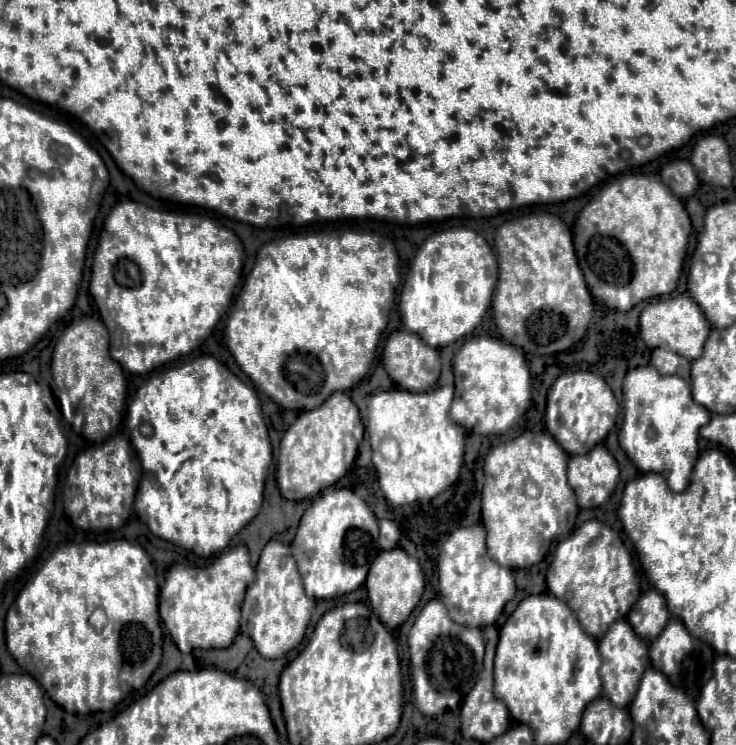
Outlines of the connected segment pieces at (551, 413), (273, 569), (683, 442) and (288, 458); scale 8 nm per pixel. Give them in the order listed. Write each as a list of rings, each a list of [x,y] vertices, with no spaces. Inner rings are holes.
[[[566,372],[558,376],[548,390],[545,427],[568,454],[590,452],[590,448],[600,444],[614,428],[616,416],[618,402],[610,386],[602,380],[602,376],[596,376],[592,372]]]
[[[270,540],[260,554],[256,580],[247,589],[242,604],[242,632],[252,638],[254,647],[264,658],[280,658],[302,642],[312,611],[319,601],[304,594],[302,578],[288,546]]]
[[[650,364],[630,370],[624,378],[622,392],[624,422],[618,434],[620,446],[640,472],[658,472],[674,492],[682,492],[698,458],[698,430],[710,420],[710,412],[692,400],[688,380],[660,376]]]
[[[334,392],[322,406],[302,412],[282,438],[282,454],[278,456],[276,468],[276,482],[282,496],[298,502],[336,484],[354,462],[362,436],[364,426],[358,408],[344,392]]]

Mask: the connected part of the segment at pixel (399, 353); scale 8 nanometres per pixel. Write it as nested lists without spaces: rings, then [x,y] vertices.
[[[398,330],[388,336],[384,350],[382,350],[382,364],[384,364],[384,370],[388,372],[388,376],[392,378],[392,382],[404,390],[410,390],[410,392],[430,390],[440,376],[438,350],[430,348],[418,336],[414,336],[412,332],[406,332],[406,330]]]

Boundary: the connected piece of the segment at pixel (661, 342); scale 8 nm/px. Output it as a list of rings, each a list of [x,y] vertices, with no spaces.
[[[682,294],[676,298],[658,300],[654,304],[648,304],[640,314],[640,332],[648,348],[668,348],[688,360],[694,360],[702,354],[706,336],[710,334],[710,324],[704,312],[700,310],[700,306],[690,296]]]

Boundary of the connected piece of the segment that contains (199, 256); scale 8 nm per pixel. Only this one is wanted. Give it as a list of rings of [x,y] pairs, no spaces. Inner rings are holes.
[[[132,200],[117,203],[110,210],[110,214],[106,216],[104,228],[100,232],[100,242],[98,242],[98,247],[92,262],[92,274],[89,287],[92,298],[94,298],[96,306],[98,306],[98,312],[100,312],[102,320],[104,320],[104,324],[108,326],[108,330],[110,330],[110,338],[112,338],[112,342],[110,342],[110,356],[126,372],[132,372],[132,374],[148,374],[156,366],[162,366],[166,362],[174,362],[180,356],[186,356],[188,352],[192,352],[196,346],[200,346],[210,336],[210,332],[214,330],[214,326],[218,324],[218,320],[224,316],[224,312],[228,310],[228,306],[231,306],[234,290],[236,290],[236,286],[241,282],[242,266],[243,246],[240,238],[233,231],[212,219],[196,214],[179,214],[157,210],[146,206],[146,204]]]

